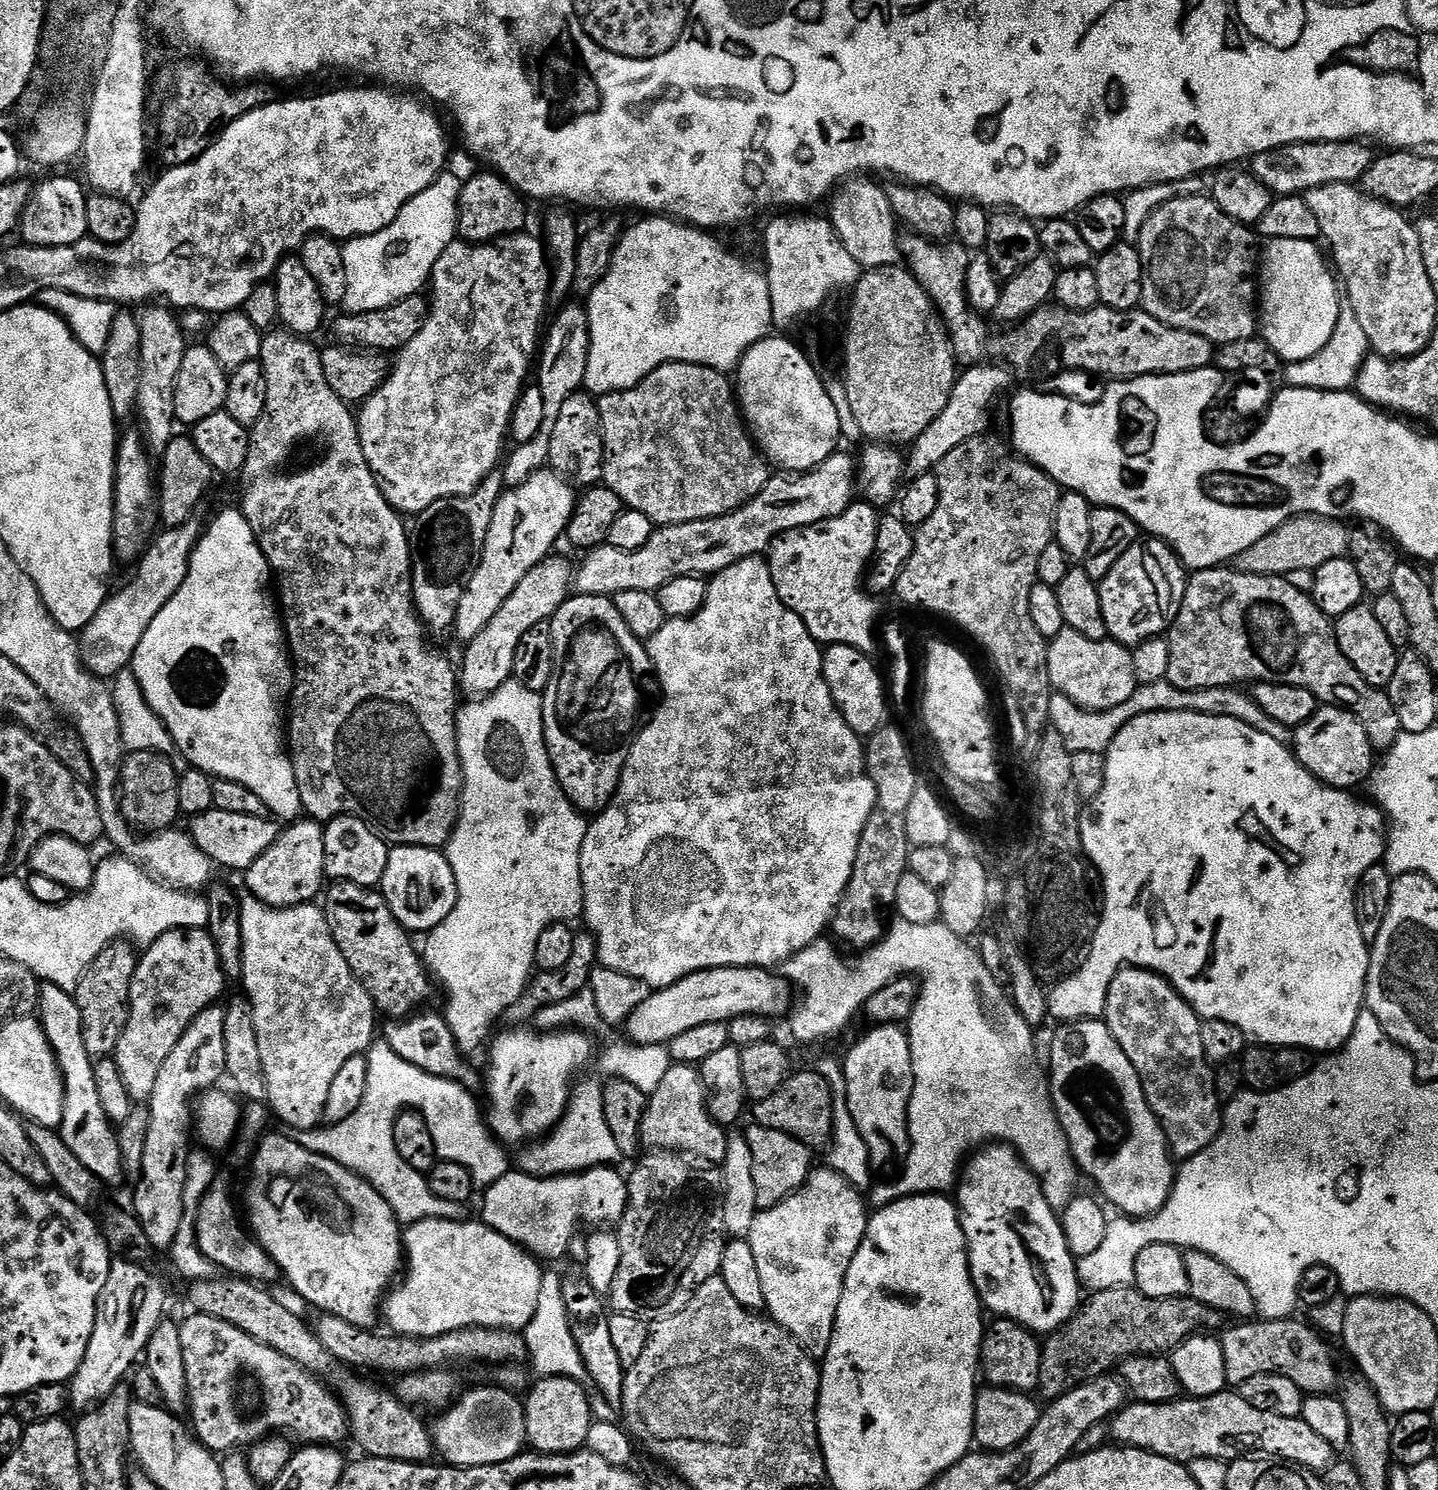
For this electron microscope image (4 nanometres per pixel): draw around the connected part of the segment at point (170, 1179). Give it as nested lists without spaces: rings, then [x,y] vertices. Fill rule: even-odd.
[[[213,1006],[202,1010],[194,1022],[178,1038],[178,1046],[170,1050],[158,1079],[154,1081],[154,1094],[147,1100],[146,1107],[150,1114],[150,1130],[146,1134],[146,1154],[142,1158],[142,1172],[140,1179],[135,1181],[136,1208],[134,1215],[140,1220],[142,1230],[146,1230],[146,1238],[151,1242],[153,1249],[171,1249],[172,1243],[178,1238],[180,1228],[186,1223],[184,1216],[184,1187],[188,1181],[188,1135],[191,1137],[194,1132],[194,1101],[201,1094],[215,1089],[216,1084],[226,1076],[226,1037],[224,1031],[224,1008]]]

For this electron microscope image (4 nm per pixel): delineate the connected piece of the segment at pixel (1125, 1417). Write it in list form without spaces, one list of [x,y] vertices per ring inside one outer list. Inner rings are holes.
[[[1225,1390],[1213,1396],[1181,1398],[1168,1404],[1125,1403],[1110,1421],[1110,1436],[1119,1447],[1137,1448],[1177,1460],[1185,1466],[1198,1458],[1231,1462],[1255,1454],[1322,1474],[1334,1462],[1330,1442],[1310,1430],[1303,1418],[1278,1418],[1278,1414],[1266,1414],[1266,1410],[1250,1406],[1250,1402],[1236,1390]]]

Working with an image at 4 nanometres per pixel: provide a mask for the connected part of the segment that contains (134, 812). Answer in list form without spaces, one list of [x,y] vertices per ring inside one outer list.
[[[128,752],[122,769],[122,804],[126,815],[140,834],[169,831],[176,819],[181,819],[178,786],[181,773],[157,752]]]

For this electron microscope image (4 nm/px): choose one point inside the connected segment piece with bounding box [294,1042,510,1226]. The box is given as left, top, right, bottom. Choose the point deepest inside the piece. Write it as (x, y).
(364, 1144)

